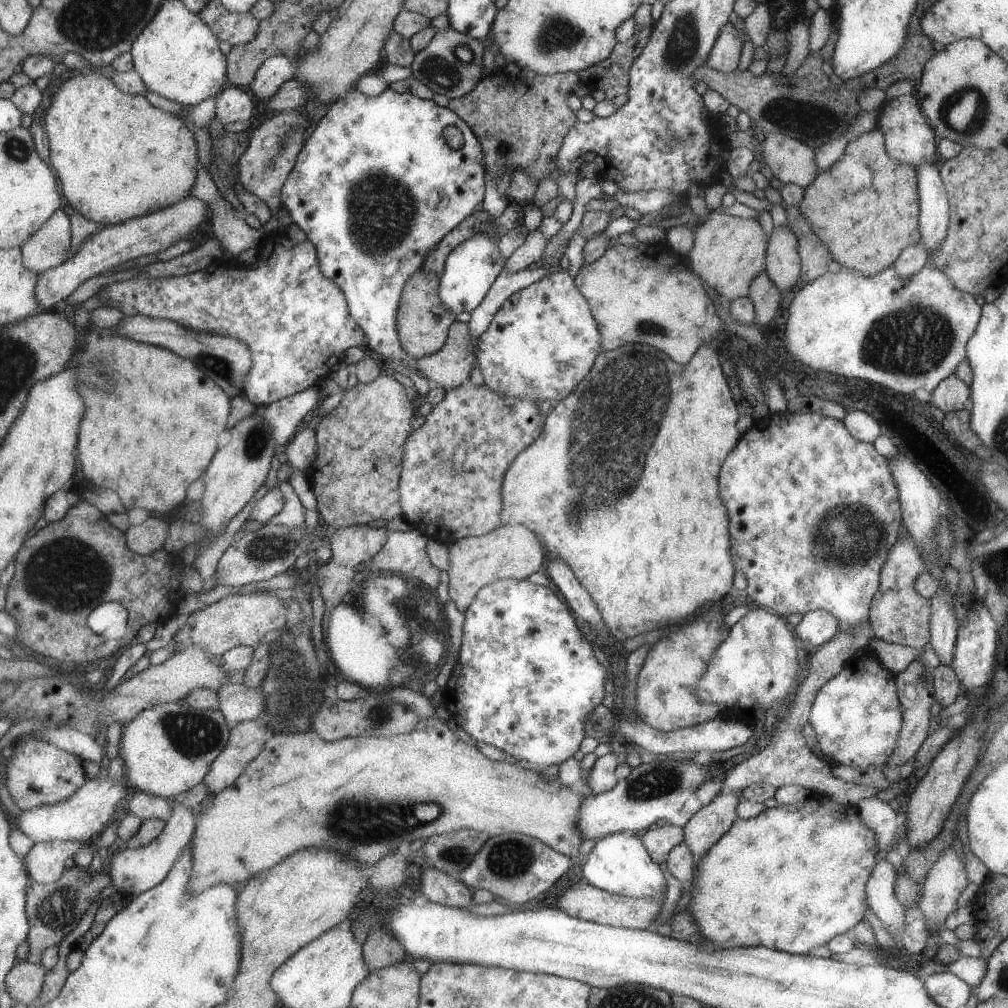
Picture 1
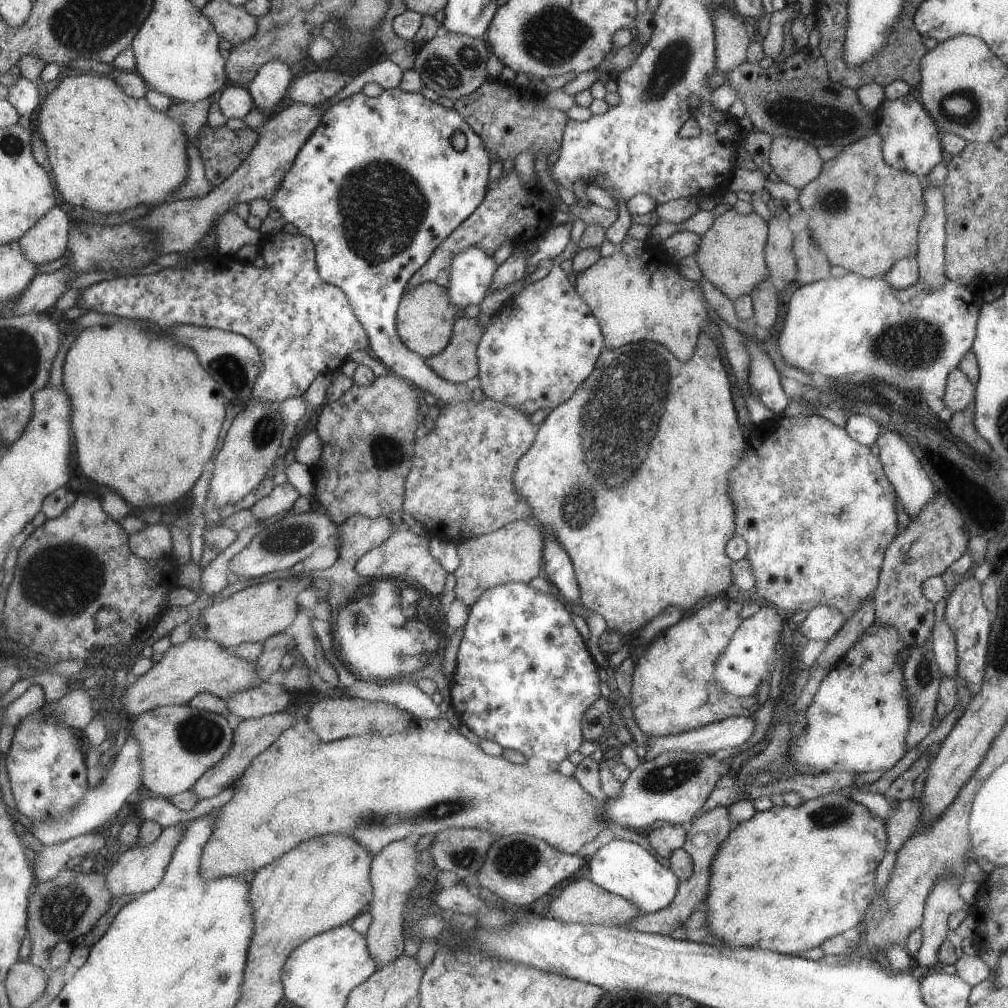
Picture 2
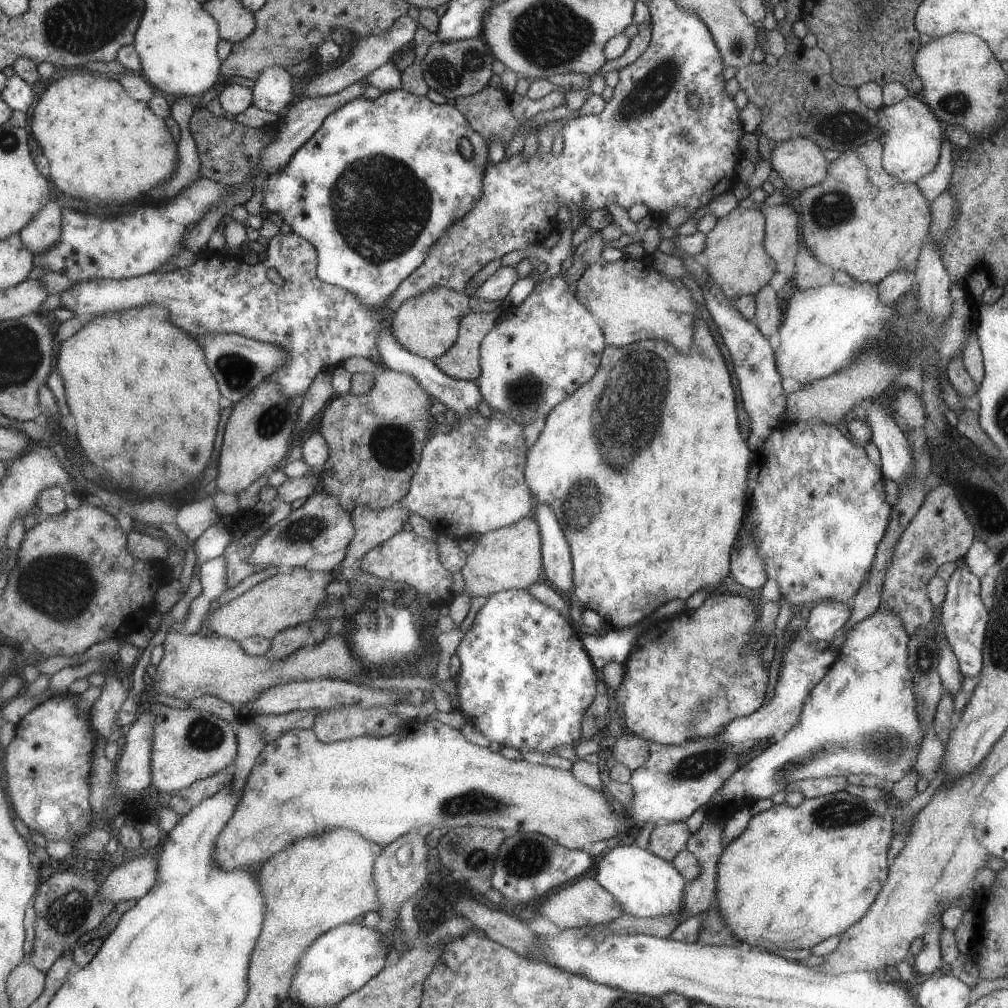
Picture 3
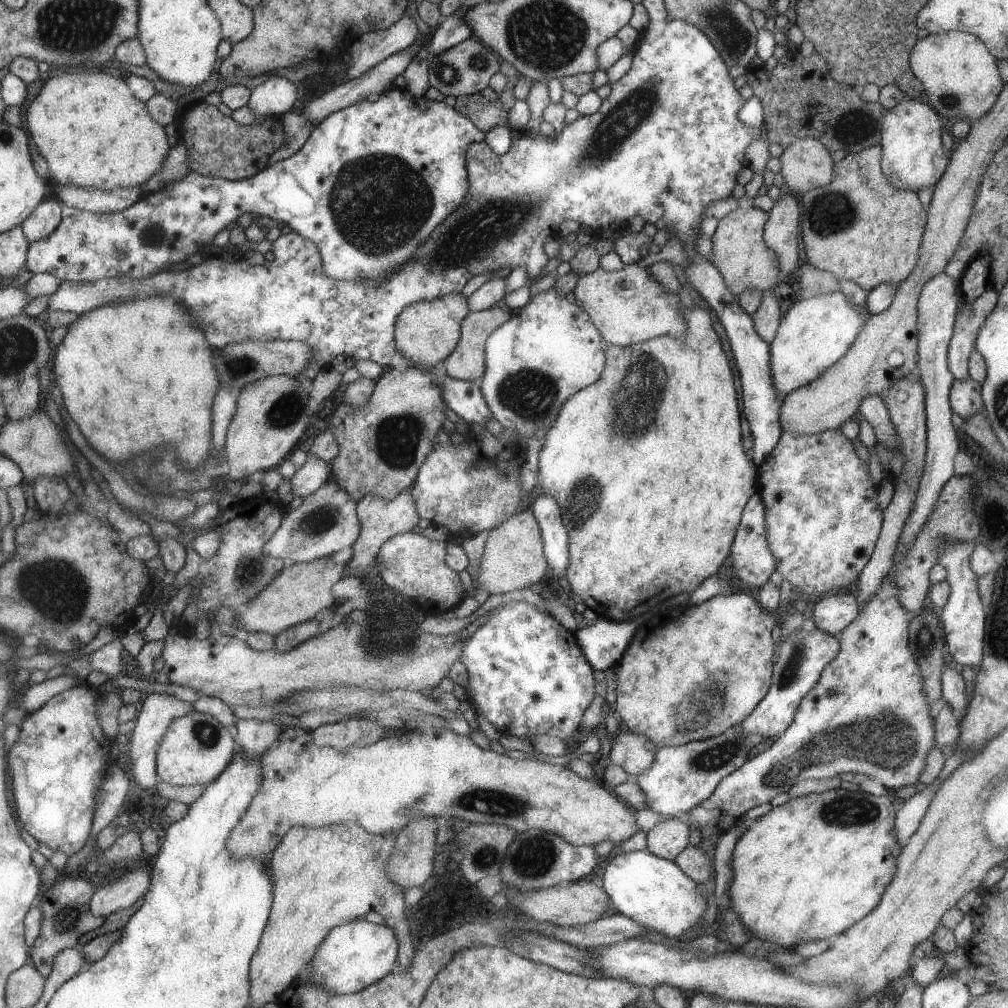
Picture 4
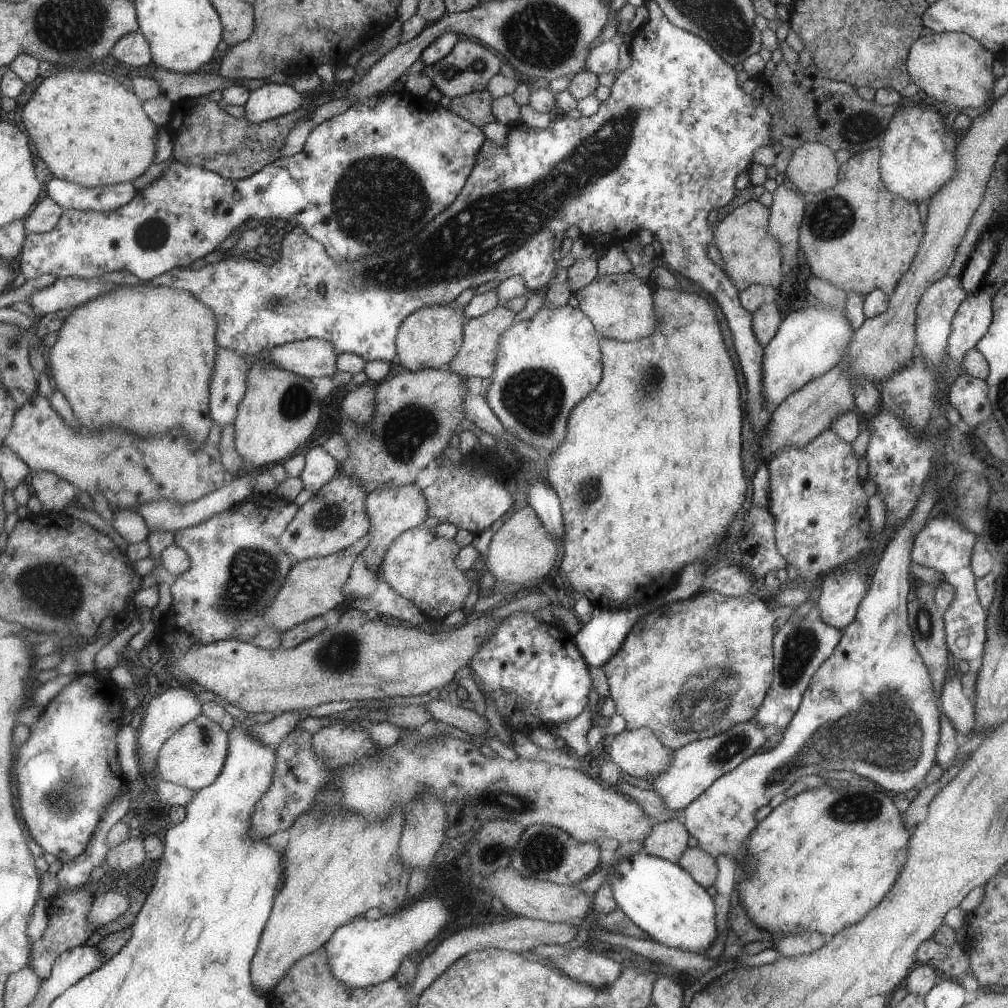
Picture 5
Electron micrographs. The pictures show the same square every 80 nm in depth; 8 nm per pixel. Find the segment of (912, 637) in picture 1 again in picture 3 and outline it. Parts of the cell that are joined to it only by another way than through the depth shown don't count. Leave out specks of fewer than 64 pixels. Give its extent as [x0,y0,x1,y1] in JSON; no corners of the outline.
[880,482,973,635]

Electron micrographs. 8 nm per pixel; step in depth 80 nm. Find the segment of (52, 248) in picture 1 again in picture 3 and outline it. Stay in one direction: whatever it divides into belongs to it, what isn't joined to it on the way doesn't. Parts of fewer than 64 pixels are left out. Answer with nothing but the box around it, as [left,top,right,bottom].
[20,201,62,254]

